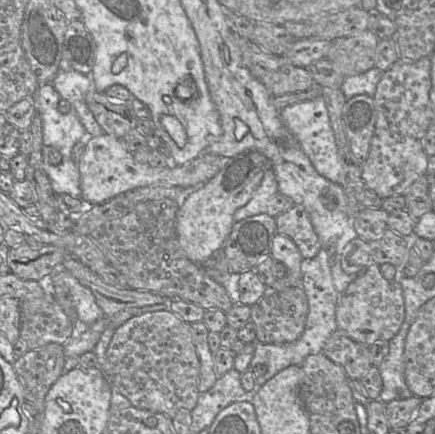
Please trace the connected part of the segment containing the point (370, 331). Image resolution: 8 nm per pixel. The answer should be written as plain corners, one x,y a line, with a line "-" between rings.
372,263
339,296
336,306
337,329
352,340
371,346
374,343
392,340
405,319
402,287
399,281
386,280
380,266

